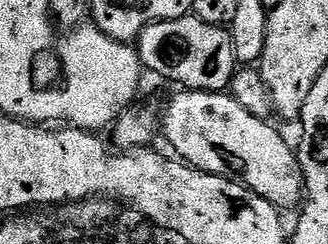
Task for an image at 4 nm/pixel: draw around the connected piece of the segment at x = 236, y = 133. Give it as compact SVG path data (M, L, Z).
M187 91L177 92L170 99L170 104L164 107L164 114L160 119L161 134L166 134L168 142L174 146L173 154L181 162L192 166L197 171L203 171L216 177L233 179L237 177L249 191L255 191L264 197L271 205L279 209L299 206L303 198L302 170L298 164L295 148L286 144L286 139L273 127L273 122L256 117L240 105L233 95L220 91Z

